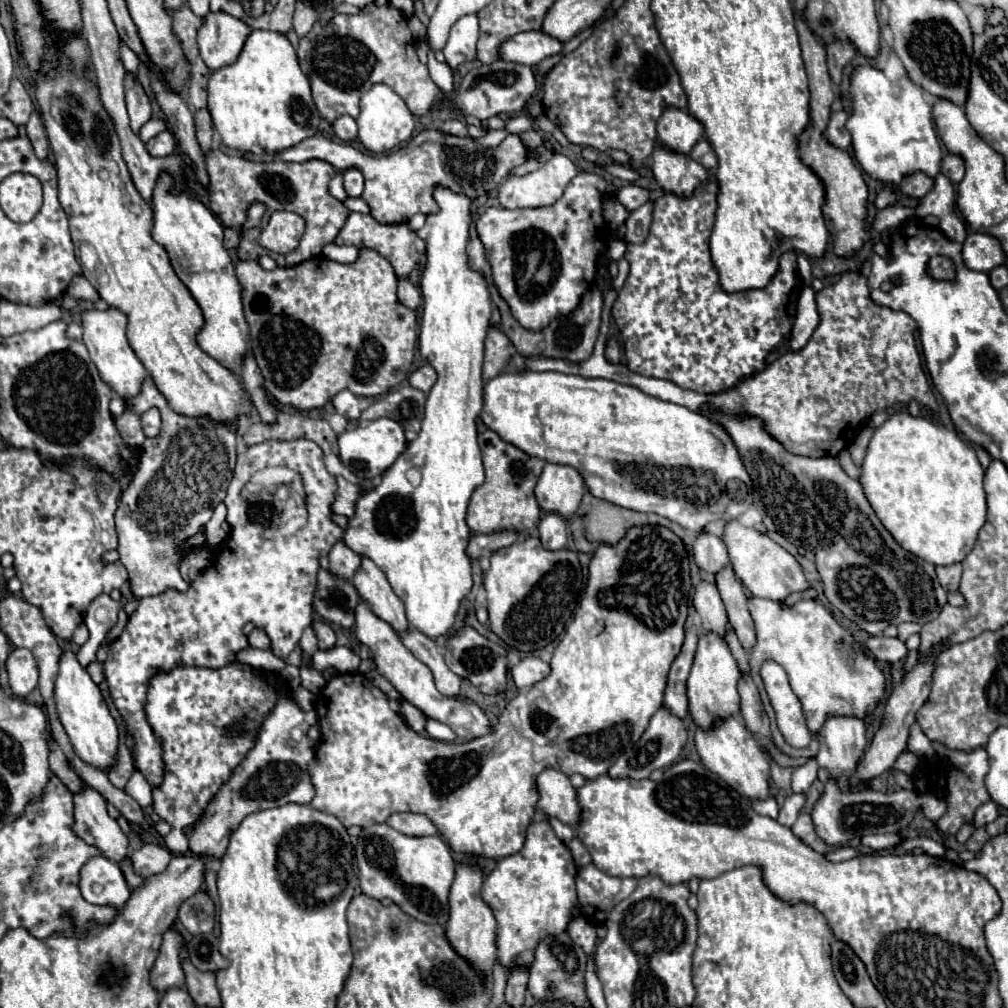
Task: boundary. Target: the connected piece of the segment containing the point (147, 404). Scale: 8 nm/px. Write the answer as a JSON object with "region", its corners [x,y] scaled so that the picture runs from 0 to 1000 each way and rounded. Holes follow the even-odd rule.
{"region":[[[145,374],[139,390],[125,398],[125,406],[141,412],[151,404],[161,410],[157,449],[139,449],[139,467],[121,489],[115,507],[119,557],[129,568],[131,590],[139,594],[159,590],[167,584],[187,586],[187,578],[177,566],[181,551],[175,543],[206,519],[212,503],[224,493],[234,461],[234,430],[226,420],[175,410],[151,376]],[[171,436],[173,449],[165,449]]]}

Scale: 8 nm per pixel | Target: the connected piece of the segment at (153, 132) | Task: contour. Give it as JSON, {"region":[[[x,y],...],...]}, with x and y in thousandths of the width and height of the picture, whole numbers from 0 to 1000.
{"region":[[[149,118],[141,128],[139,128],[139,138],[143,138],[143,140],[147,140],[147,138],[151,138],[151,136],[155,136],[159,130],[163,130],[165,128],[165,120],[163,118]]]}

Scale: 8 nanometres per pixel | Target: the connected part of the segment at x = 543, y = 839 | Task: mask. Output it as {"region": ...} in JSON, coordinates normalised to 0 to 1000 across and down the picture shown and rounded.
{"region":[[[544,814],[526,816],[520,840],[514,846],[504,848],[492,856],[490,864],[482,870],[482,874],[478,878],[478,892],[486,898],[490,910],[494,914],[494,932],[492,932],[494,951],[502,961],[506,961],[508,957],[526,957],[534,934],[540,932],[540,928],[554,928],[556,924],[560,924],[563,920],[567,900],[571,898],[569,872],[571,872],[569,852],[567,852],[563,840],[552,830],[552,826]]]}

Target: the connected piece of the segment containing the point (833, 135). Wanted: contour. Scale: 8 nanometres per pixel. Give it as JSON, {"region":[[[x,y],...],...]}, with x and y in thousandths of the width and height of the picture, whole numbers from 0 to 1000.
{"region":[[[829,110],[823,116],[821,128],[819,128],[819,138],[825,140],[833,148],[841,148],[845,144],[845,134],[839,128],[839,120],[843,116],[843,110]]]}

